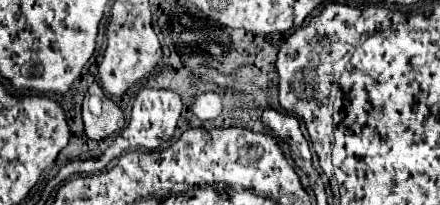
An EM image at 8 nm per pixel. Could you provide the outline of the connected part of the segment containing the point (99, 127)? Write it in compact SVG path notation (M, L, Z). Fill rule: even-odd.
M92 82L84 100L84 110L82 110L82 118L84 118L84 126L86 126L86 134L94 140L102 140L114 132L118 132L124 126L124 112L120 108L118 102L110 100L106 96L106 92L98 86L98 82ZM90 94L98 94L104 100L104 108L100 116L94 116L88 108L88 96Z

